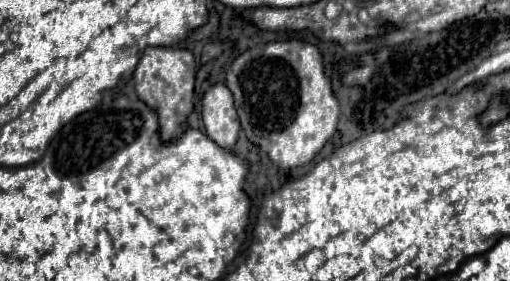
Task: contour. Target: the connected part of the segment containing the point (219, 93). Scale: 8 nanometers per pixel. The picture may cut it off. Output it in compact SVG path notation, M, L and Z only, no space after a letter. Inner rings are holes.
M216 83L204 93L202 121L206 127L206 135L212 141L226 149L234 147L240 131L240 121L232 93L224 83Z

